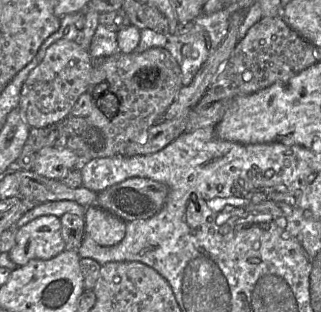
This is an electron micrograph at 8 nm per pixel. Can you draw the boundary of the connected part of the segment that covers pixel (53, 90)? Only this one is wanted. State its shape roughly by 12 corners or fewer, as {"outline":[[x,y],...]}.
{"outline":[[76,41],[51,44],[21,88],[29,126],[69,116],[94,60]]}

